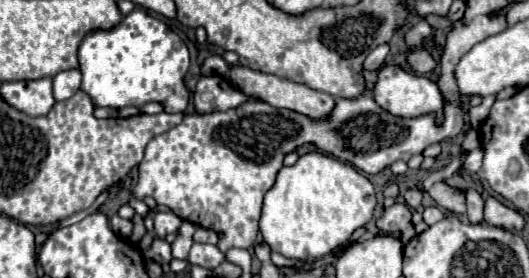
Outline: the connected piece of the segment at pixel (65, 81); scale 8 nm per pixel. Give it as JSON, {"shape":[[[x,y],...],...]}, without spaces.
{"shape":[[[78,68],[62,70],[54,76],[54,98],[56,100],[68,100],[72,94],[80,90],[82,72]]]}

